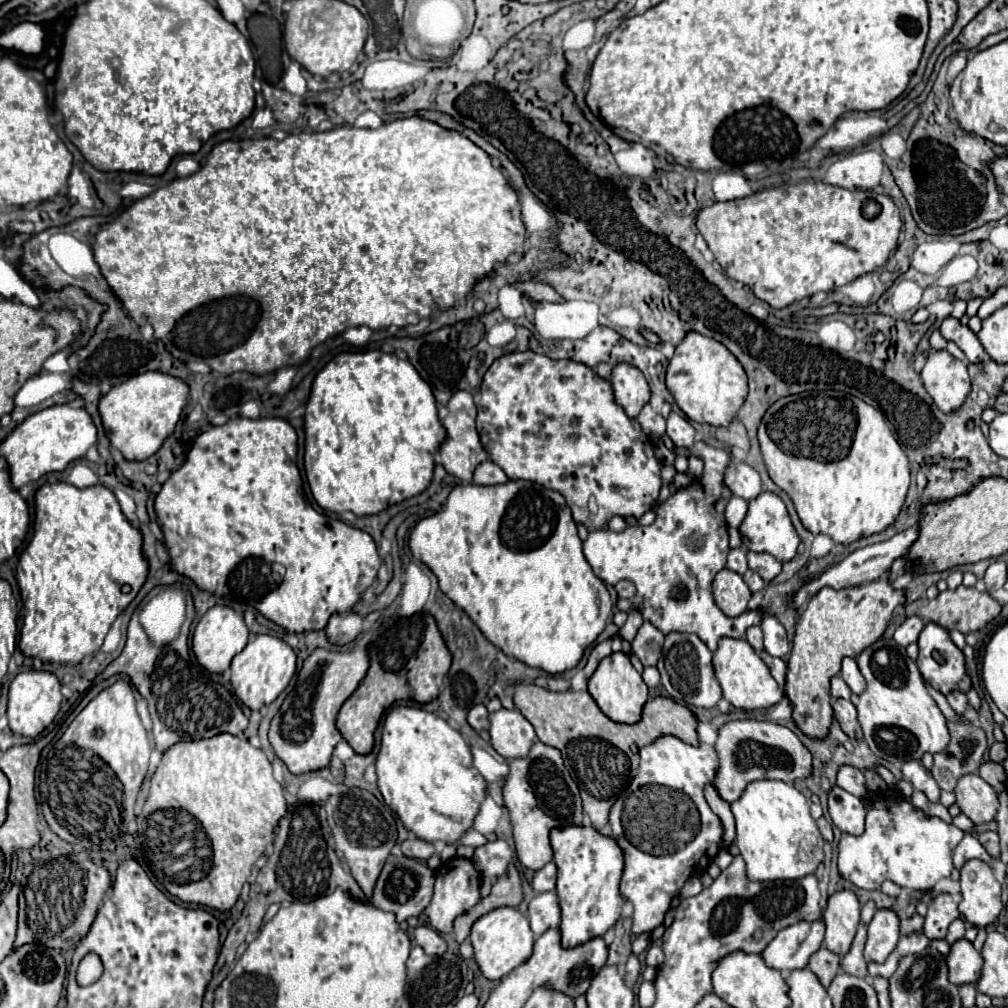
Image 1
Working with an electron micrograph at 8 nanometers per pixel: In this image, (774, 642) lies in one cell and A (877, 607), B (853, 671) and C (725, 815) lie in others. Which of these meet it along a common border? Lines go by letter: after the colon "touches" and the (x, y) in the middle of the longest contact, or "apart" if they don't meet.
A: touches (790, 649)
B: apart
C: apart

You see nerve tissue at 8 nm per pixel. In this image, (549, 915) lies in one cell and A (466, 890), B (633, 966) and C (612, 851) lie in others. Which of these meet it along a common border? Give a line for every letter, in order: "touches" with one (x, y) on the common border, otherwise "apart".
A: apart
B: apart
C: touches (559, 907)

